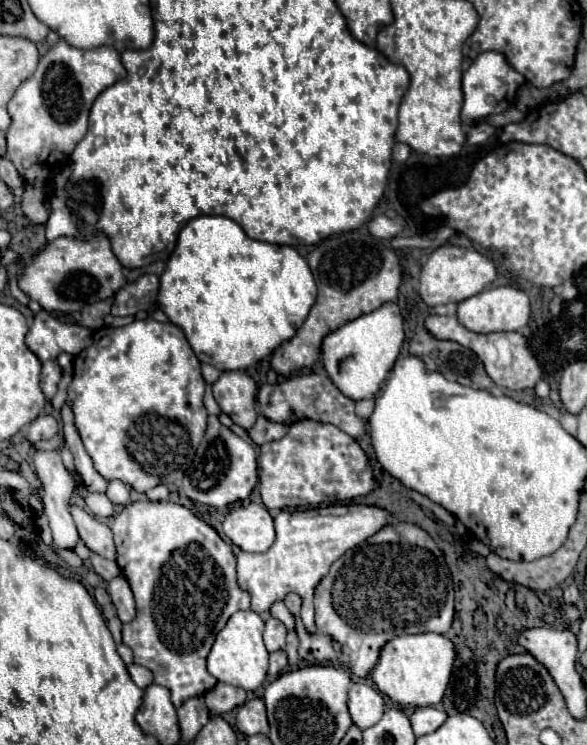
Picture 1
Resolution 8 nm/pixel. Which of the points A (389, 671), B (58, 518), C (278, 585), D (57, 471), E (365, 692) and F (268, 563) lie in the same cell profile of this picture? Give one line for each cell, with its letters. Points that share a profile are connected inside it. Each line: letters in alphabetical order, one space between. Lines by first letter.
A
B D
C F
E

